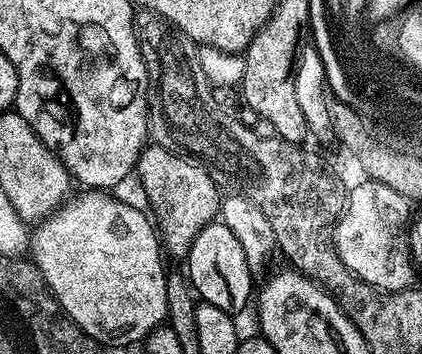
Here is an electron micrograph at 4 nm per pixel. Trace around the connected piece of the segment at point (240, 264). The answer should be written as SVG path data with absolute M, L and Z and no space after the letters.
M215 220L207 224L203 232L195 236L187 255L188 262L187 277L201 302L215 304L215 308L223 308L223 312L234 316L240 315L240 310L248 302L250 305L255 294L255 274L248 268L242 245L222 221Z

